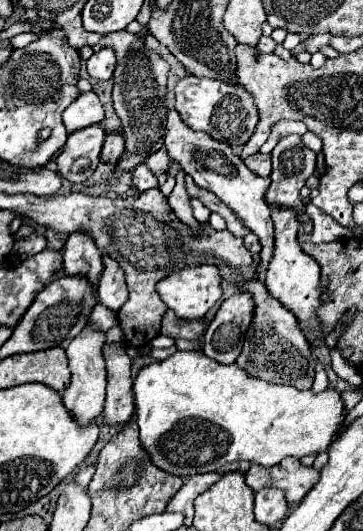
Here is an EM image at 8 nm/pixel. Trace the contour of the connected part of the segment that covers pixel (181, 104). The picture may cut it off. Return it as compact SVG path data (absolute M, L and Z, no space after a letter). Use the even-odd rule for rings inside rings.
M186 75L176 83L176 111L194 131L204 131L214 139L230 143L232 147L244 145L258 125L258 109L244 87L194 75Z

